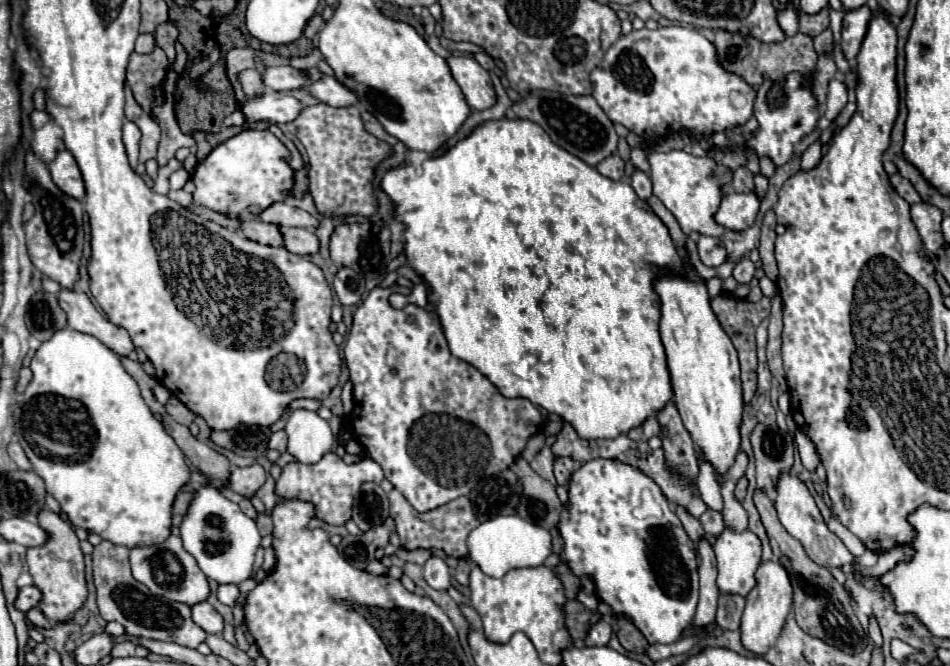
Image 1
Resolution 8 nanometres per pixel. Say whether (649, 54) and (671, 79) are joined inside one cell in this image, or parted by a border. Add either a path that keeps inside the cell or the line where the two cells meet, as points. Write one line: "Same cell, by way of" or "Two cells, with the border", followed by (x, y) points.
Same cell, by way of (668, 79)

